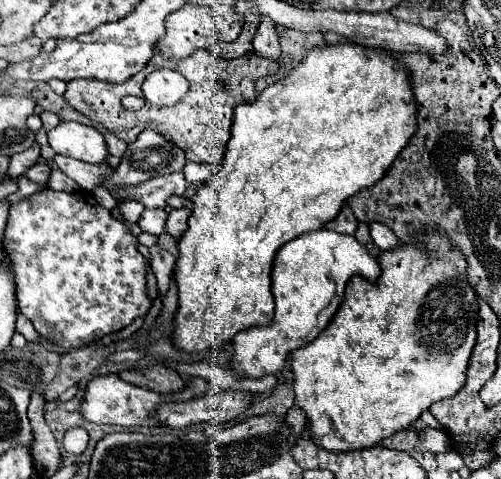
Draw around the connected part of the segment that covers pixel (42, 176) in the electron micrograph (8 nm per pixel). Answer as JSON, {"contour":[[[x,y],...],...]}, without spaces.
{"contour":[[[38,163],[34,165],[28,173],[26,173],[28,179],[34,179],[36,183],[48,183],[50,179],[50,165],[48,163]]]}

